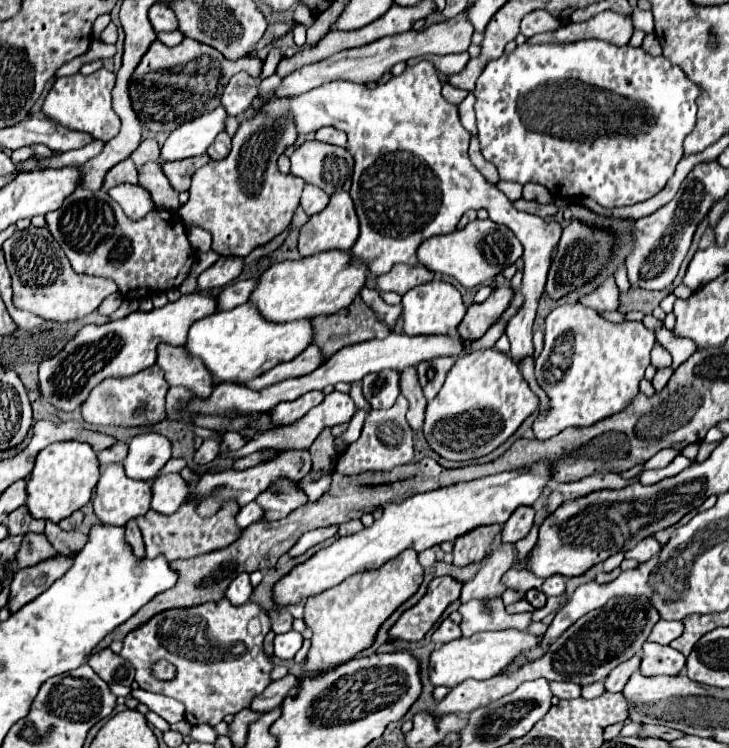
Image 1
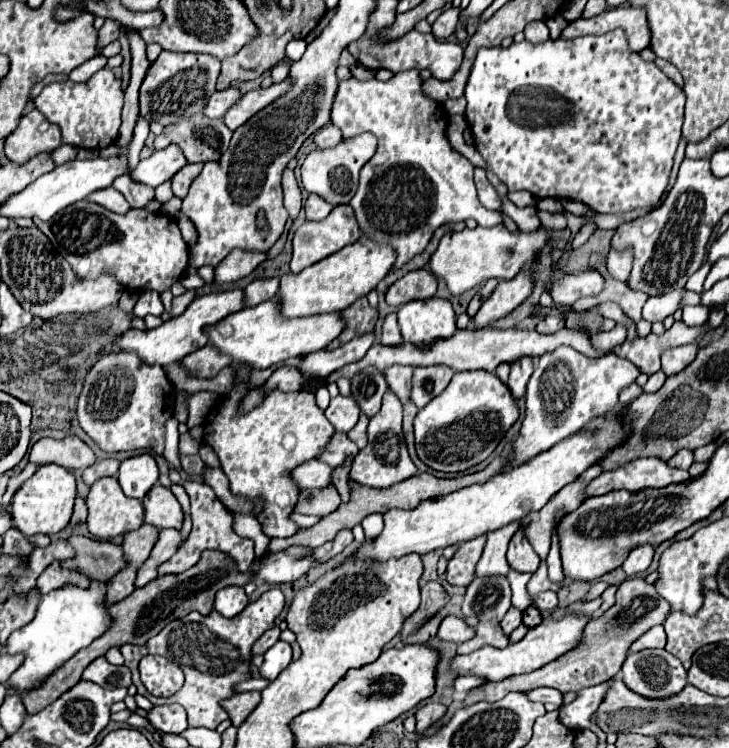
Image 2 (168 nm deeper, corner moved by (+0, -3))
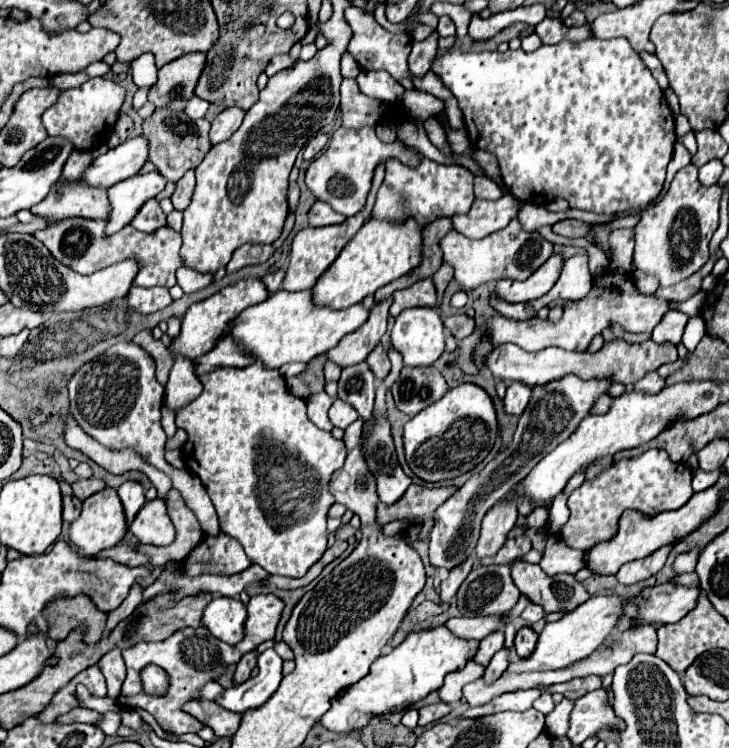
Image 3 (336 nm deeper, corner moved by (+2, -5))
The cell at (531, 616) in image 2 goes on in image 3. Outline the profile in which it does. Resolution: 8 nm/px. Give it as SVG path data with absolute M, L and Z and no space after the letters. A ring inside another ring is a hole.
M522 626L522 628L518 630L518 634L516 634L516 642L514 642L518 656L526 656L526 654L530 654L530 650L534 650L534 642L536 642L536 638L538 638L538 634L536 634L530 626Z

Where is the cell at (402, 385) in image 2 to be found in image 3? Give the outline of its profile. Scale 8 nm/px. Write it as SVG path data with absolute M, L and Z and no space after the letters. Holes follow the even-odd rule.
M380 344L370 352L370 356L366 358L366 364L370 366L370 370L378 380L384 380L390 374L390 360L386 356L386 350Z

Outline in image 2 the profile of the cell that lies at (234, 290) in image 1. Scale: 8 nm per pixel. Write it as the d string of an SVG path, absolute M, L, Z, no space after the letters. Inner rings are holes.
M258 278L258 280L252 280L246 286L244 304L246 306L258 306L260 302L270 300L278 292L278 284L280 284L280 278L264 278L264 280Z

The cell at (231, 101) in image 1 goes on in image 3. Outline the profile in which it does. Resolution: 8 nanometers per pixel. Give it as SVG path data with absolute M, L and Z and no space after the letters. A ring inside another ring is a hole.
M194 96L194 98L188 102L188 106L186 106L184 112L186 112L190 118L204 118L206 112L208 112L208 108L210 108L210 102Z

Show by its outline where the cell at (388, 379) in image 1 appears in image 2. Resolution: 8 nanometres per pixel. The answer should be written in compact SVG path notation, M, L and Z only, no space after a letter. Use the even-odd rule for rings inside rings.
M364 368L360 374L352 376L352 396L362 408L362 412L370 418L380 410L382 396L388 390L384 376L376 368Z

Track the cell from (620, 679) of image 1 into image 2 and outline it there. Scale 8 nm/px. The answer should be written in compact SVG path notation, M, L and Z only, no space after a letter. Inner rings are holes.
M610 682L592 686L592 688L584 688L576 694L576 700L570 704L560 706L560 722L572 730L588 730L592 728L590 724L590 716L594 714L594 710L600 706L600 700L604 698Z

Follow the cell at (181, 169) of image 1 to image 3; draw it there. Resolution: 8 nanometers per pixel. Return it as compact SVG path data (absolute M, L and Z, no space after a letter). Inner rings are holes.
M188 170L178 182L176 182L176 190L172 194L172 204L176 210L184 210L192 198L192 192L194 192L194 184L196 184L196 178L194 178L194 170Z

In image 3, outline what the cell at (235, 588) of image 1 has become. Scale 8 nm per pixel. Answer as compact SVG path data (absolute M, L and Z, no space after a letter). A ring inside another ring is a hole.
M212 598L206 606L202 624L216 636L228 644L236 644L242 640L242 626L246 620L246 606L238 598Z

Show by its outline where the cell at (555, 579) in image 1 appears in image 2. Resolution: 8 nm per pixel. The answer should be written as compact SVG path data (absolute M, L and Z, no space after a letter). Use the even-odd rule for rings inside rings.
M540 592L538 596L536 596L536 600L534 600L534 606L542 612L542 614L548 614L548 612L552 612L554 608L556 608L556 604L558 604L558 598L556 598L556 592Z

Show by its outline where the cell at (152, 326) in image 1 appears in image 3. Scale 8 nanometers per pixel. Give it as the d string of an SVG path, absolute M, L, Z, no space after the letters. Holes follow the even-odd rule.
M246 278L246 280L240 280L232 286L222 288L218 294L214 294L214 296L202 300L202 302L192 304L182 318L180 334L176 338L172 338L172 342L168 346L170 354L182 354L190 360L200 358L202 354L206 354L206 350L210 350L210 346L214 346L214 342L218 342L218 338L228 336L226 334L226 322L230 322L230 318L236 318L244 308L262 302L266 296L268 296L268 290L262 284L262 280Z

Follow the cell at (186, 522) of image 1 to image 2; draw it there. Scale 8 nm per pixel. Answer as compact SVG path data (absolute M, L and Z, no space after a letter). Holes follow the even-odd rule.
M176 472L170 474L170 480L172 484L180 484L188 498L190 498L190 512L192 512L192 532L188 536L188 540L182 544L180 548L180 554L174 554L170 560L166 560L160 568L158 568L158 574L164 576L164 574L180 574L188 568L192 568L198 560L200 560L200 554L204 550L218 550L218 552L224 552L238 568L238 572L246 572L252 562L254 562L254 542L252 540L246 540L246 538L240 538L234 530L232 530L232 514L224 508L224 504L214 496L212 488L204 482L196 482L196 480L182 480Z

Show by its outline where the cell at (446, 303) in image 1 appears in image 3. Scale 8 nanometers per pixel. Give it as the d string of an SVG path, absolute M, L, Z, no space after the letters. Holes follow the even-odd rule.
M408 308L396 316L392 328L392 346L404 356L406 366L432 366L444 352L446 328L436 308Z

